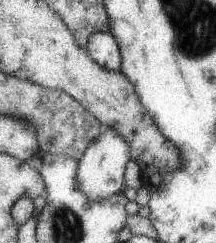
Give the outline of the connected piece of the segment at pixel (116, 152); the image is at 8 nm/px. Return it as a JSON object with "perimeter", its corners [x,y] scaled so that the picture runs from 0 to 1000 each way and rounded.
{"perimeter":[[[472,527],[454,568],[421,584],[356,663],[343,724],[356,782],[431,831],[477,827],[495,811],[560,790],[574,774],[569,712],[597,658],[597,605],[574,568],[523,531]]]}

